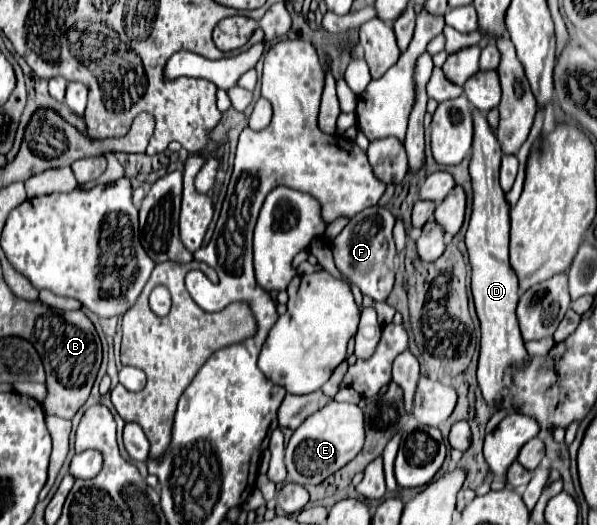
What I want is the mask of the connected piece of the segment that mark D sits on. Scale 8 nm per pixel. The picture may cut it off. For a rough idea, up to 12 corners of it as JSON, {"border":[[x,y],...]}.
{"border":[[473,109],[465,245],[481,323],[477,381],[491,409],[525,365],[509,265],[501,147]]}

